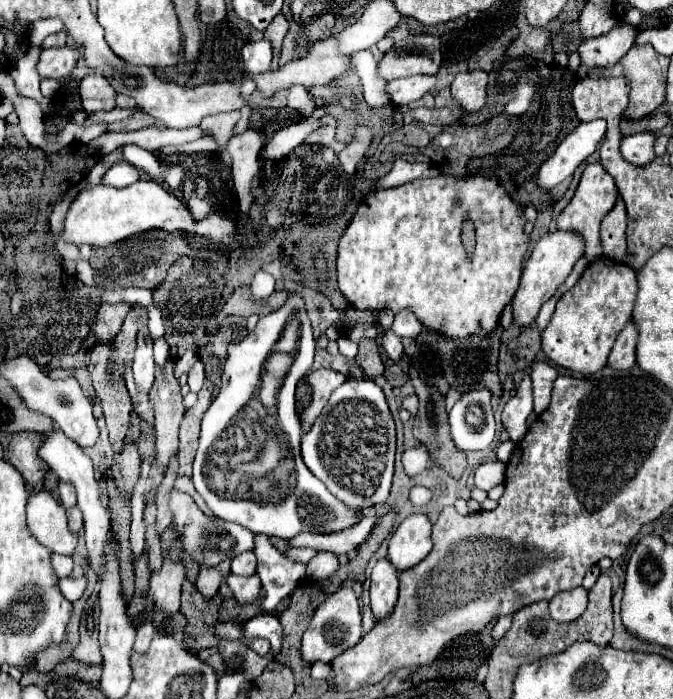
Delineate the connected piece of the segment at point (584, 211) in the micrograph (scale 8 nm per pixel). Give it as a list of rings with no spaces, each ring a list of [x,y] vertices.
[[[592,163],[592,165],[586,165],[586,169],[582,171],[582,177],[580,177],[580,183],[578,183],[578,189],[574,193],[574,197],[570,199],[570,203],[566,205],[566,209],[558,215],[556,219],[556,225],[560,229],[574,229],[574,231],[580,231],[586,239],[586,249],[584,249],[584,257],[588,261],[596,259],[602,255],[602,245],[600,245],[600,237],[598,237],[598,227],[600,227],[600,221],[602,217],[614,207],[616,203],[616,197],[618,197],[618,189],[614,185],[614,179],[612,175],[608,175],[604,171],[604,167],[600,163]]]

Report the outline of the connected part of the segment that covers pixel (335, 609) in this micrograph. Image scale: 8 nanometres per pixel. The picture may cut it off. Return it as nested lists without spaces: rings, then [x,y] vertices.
[[[342,587],[336,593],[332,593],[316,611],[312,617],[310,627],[304,631],[302,637],[302,657],[308,663],[314,661],[324,661],[330,663],[332,659],[336,659],[342,651],[350,649],[352,645],[356,645],[362,637],[362,613],[360,613],[360,605],[358,605],[358,597],[354,595],[354,591],[350,587]]]

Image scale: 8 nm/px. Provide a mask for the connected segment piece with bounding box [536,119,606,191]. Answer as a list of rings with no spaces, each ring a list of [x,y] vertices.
[[[604,119],[580,123],[556,147],[554,155],[542,163],[536,177],[536,185],[544,191],[550,191],[558,183],[562,183],[566,177],[570,177],[576,171],[576,167],[596,151],[604,133],[606,133]]]

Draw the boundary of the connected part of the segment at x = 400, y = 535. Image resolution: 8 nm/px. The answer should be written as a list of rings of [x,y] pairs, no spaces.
[[[422,513],[408,515],[396,527],[388,543],[388,559],[398,571],[414,567],[432,551],[430,529],[432,523]]]

